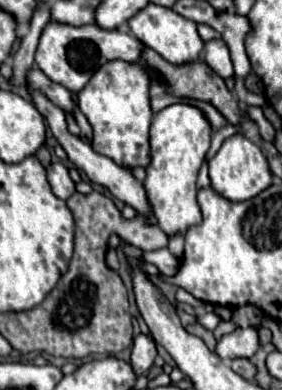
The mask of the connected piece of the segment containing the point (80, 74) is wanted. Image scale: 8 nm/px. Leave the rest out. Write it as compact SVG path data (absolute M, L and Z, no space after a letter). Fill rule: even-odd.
M47 23L47 27L41 33L39 47L35 51L35 63L51 81L67 87L73 93L79 93L101 65L105 65L111 59L139 63L143 57L143 49L145 47L135 35L123 33L119 29L107 31L97 25L57 27L57 23Z

